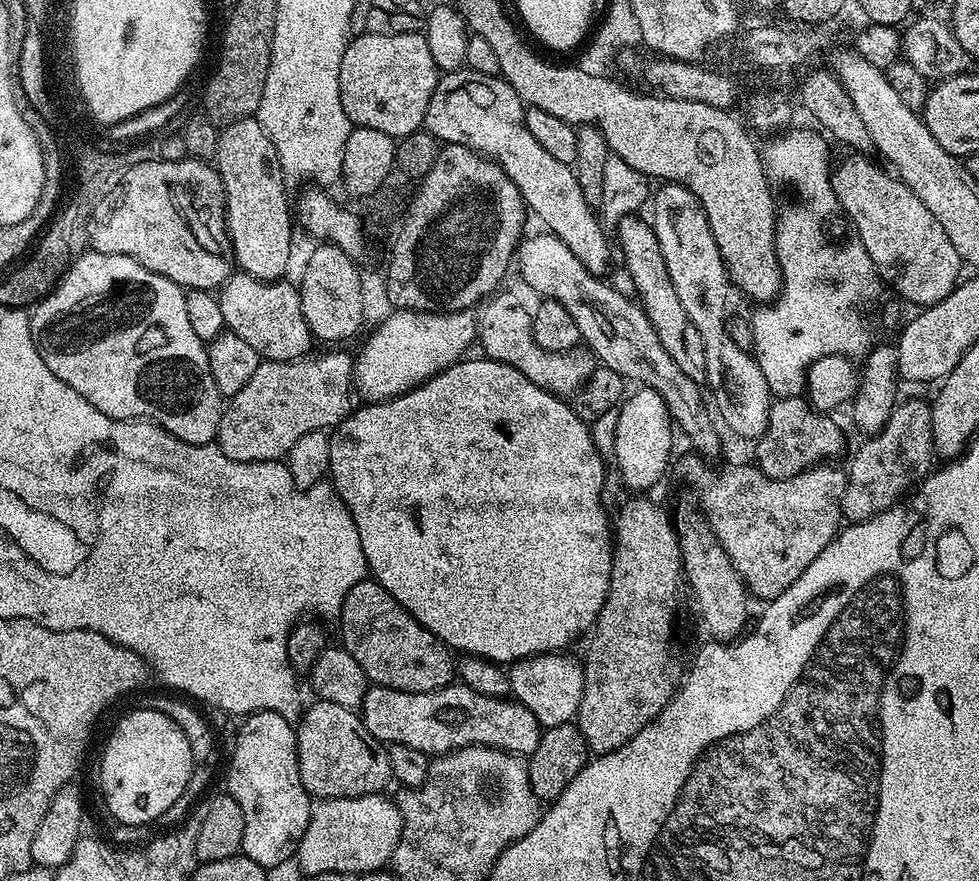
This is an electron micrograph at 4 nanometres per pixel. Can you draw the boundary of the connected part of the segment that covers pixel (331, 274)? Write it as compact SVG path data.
M319 243L305 266L298 287L301 310L313 337L338 342L352 337L364 322L364 288L357 261L336 244Z

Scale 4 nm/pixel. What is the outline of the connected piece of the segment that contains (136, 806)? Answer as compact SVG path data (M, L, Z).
M155 706L148 708L136 708L133 712L128 712L116 724L116 729L108 736L108 745L104 748L104 753L100 756L100 788L104 791L104 804L108 807L108 812L117 820L120 826L145 826L144 824L156 824L160 815L174 803L178 794L182 794L182 790L186 790L186 782L192 777L192 769L194 761L192 751L190 750L190 742L186 742L186 734L182 734L180 727L173 722L164 712L158 711Z

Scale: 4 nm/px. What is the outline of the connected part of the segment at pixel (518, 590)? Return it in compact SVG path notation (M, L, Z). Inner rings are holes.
M465 358L456 364L451 364L446 370L439 372L437 376L431 376L429 380L411 388L406 394L396 396L393 400L377 400L365 403L364 408L357 407L346 419L335 428L331 429L330 435L330 462L328 471L330 473L330 483L335 488L342 502L348 507L348 513L352 516L354 526L358 530L358 538L362 542L362 554L366 554L366 562L371 579L377 580L383 588L390 593L419 622L430 630L443 644L448 645L449 649L455 650L460 654L469 656L479 656L484 660L491 660L501 666L511 666L517 660L525 660L527 656L541 656L544 652L559 652L567 649L567 644L572 644L580 635L587 633L595 625L598 614L606 602L606 594L610 590L610 576L612 574L612 549L614 547L614 532L610 527L610 516L604 513L604 471L606 465L596 443L591 436L589 425L583 418L571 408L567 399L561 398L554 393L547 392L542 386L536 386L534 382L526 378L521 370L516 370L514 366L506 362L481 358L482 360L471 360Z

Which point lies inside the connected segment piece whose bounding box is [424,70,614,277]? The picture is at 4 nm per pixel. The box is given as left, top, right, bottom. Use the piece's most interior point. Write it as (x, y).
(483, 113)

